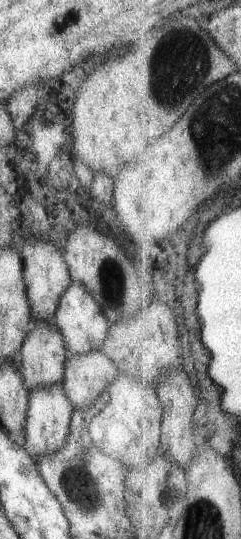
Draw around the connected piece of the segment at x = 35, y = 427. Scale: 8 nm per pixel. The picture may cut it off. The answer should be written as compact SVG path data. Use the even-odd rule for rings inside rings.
M60 382L45 386L41 389L34 389L29 391L28 398L28 408L26 412L26 420L24 427L24 443L21 445L24 452L35 462L37 458L47 457L51 455L54 451L62 448L65 443L68 434L68 425L72 416L73 408L69 405L67 398L65 398L64 393L61 391Z

